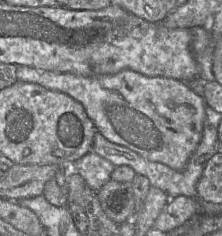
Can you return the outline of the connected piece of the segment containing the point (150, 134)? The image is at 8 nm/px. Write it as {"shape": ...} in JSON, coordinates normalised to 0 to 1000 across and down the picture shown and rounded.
{"shape":[[[117,275],[77,280],[77,335],[311,403],[369,441],[437,555],[491,597],[788,720],[838,703],[910,589],[928,428],[851,352],[797,335],[676,326],[581,292],[491,318],[360,322]]]}

